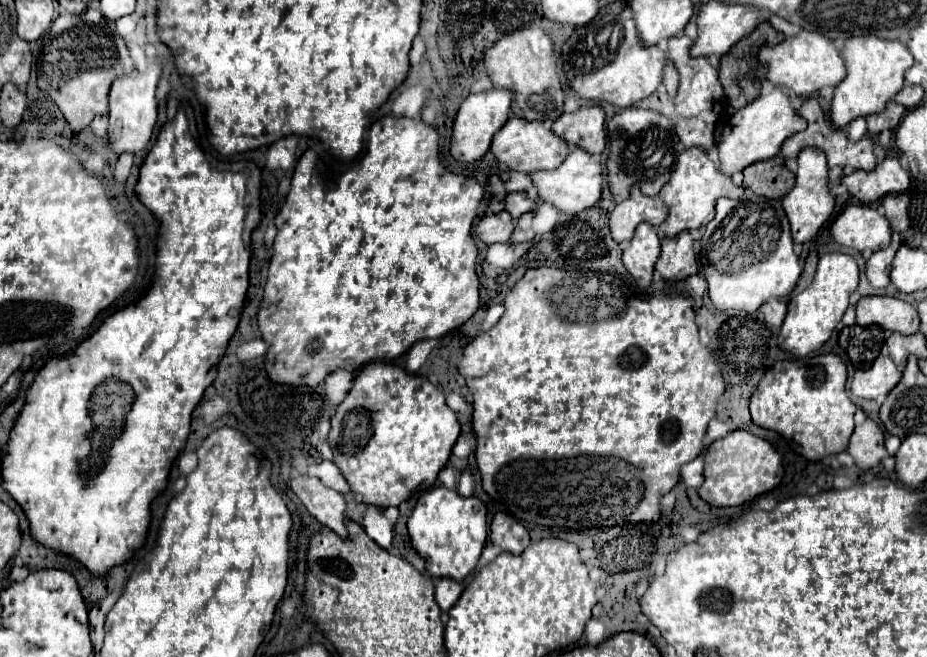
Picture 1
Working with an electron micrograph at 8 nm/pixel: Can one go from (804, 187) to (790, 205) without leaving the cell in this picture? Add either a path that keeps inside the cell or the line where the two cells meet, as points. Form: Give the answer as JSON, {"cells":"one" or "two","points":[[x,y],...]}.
{"cells":"one","points":[[794,193]]}

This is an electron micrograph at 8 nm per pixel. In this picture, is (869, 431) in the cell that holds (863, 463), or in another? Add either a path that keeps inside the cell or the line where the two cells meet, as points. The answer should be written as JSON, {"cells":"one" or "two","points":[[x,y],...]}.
{"cells":"one","points":[[862,445]]}

